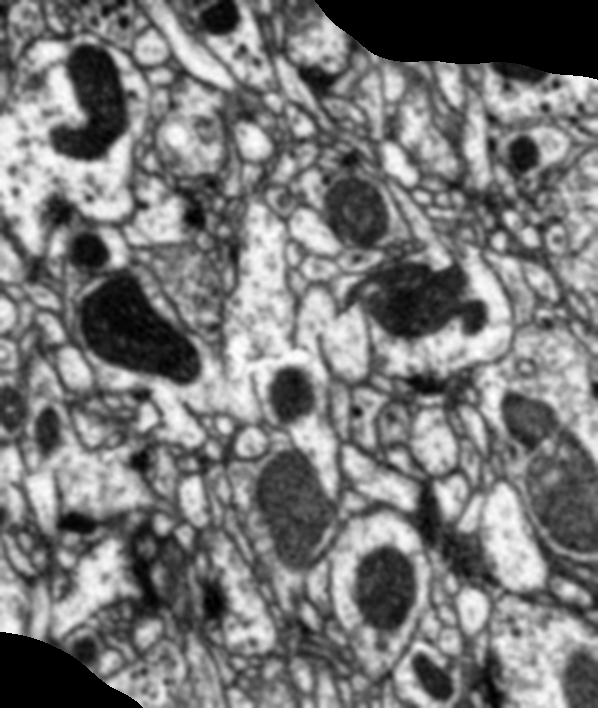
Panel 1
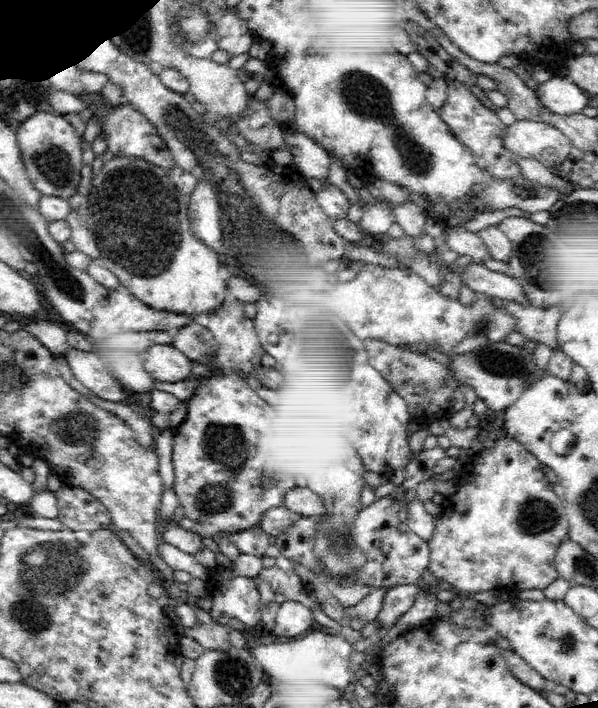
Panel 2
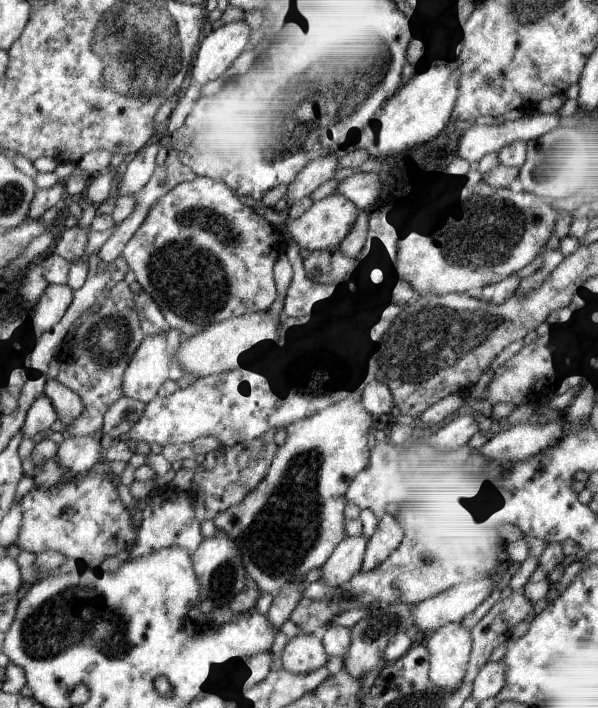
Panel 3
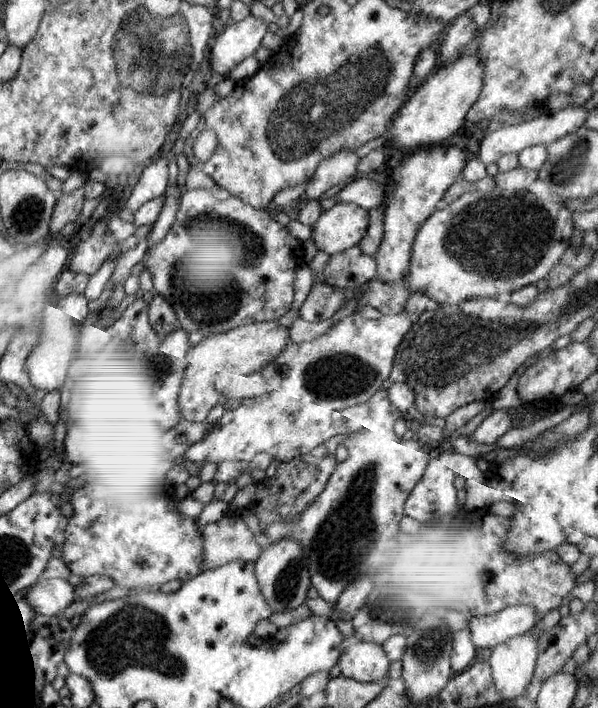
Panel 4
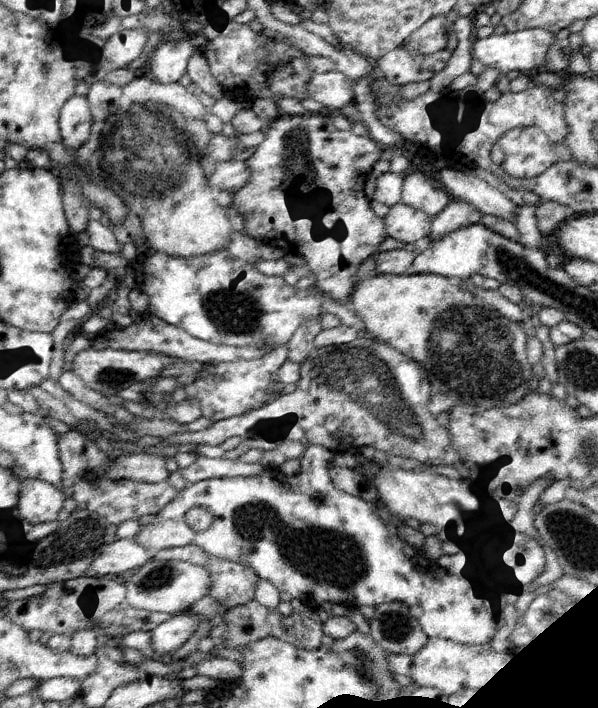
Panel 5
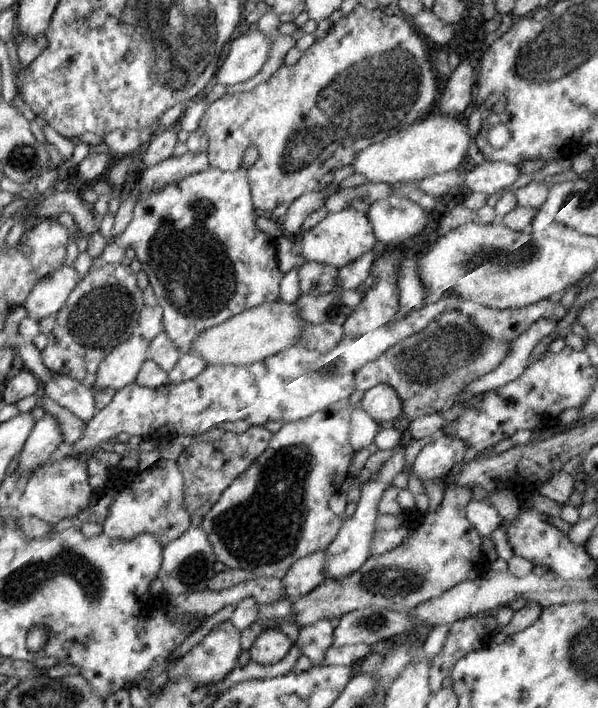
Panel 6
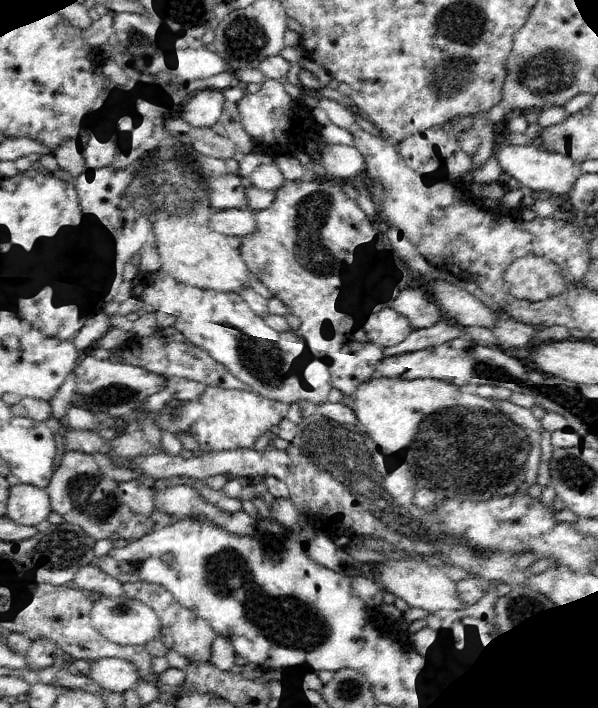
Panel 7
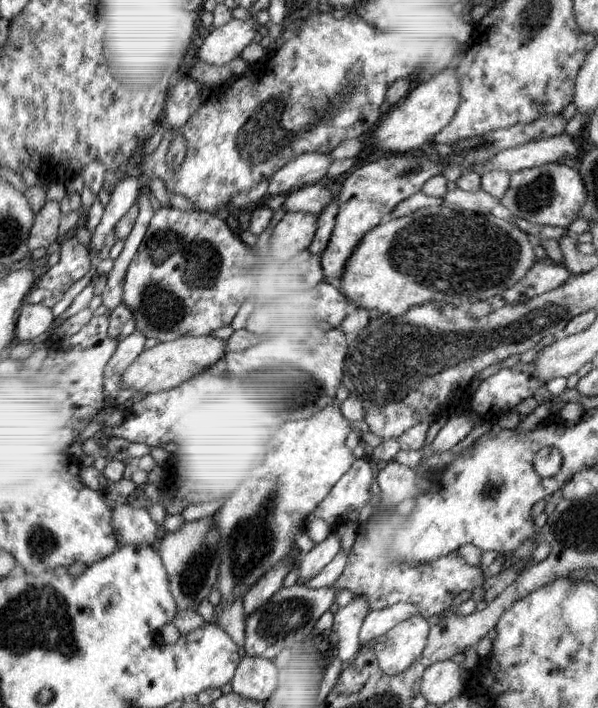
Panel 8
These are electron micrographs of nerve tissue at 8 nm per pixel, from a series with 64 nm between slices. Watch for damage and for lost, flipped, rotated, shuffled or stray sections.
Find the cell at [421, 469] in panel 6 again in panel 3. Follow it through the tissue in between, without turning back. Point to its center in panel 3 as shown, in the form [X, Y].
[458, 433]

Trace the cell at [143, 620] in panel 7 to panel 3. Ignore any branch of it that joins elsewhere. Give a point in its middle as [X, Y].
[449, 648]

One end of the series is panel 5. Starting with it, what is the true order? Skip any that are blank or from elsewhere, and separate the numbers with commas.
5, 7, 2, 8, 4, 3, 1, 6

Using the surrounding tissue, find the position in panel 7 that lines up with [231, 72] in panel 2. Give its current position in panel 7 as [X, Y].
[423, 610]

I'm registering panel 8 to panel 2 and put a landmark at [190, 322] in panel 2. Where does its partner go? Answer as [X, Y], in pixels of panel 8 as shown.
[325, 267]

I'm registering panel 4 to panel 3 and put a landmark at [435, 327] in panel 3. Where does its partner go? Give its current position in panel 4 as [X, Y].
[459, 331]

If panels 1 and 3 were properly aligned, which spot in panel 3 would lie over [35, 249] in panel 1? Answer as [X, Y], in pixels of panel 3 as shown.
[233, 639]

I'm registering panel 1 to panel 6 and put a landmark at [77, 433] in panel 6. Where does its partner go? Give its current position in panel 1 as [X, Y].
[247, 171]

